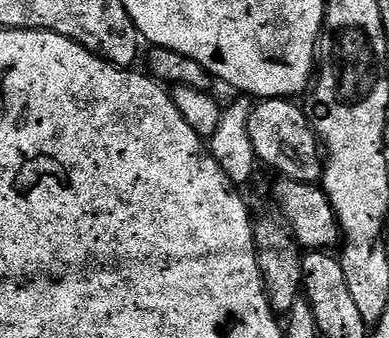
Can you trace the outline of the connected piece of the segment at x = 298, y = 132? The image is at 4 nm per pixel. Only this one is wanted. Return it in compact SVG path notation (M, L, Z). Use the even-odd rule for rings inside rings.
M291 98L259 100L249 120L249 136L252 138L256 161L268 164L280 177L306 184L319 184L323 178L325 152L321 147L314 123L298 108Z

